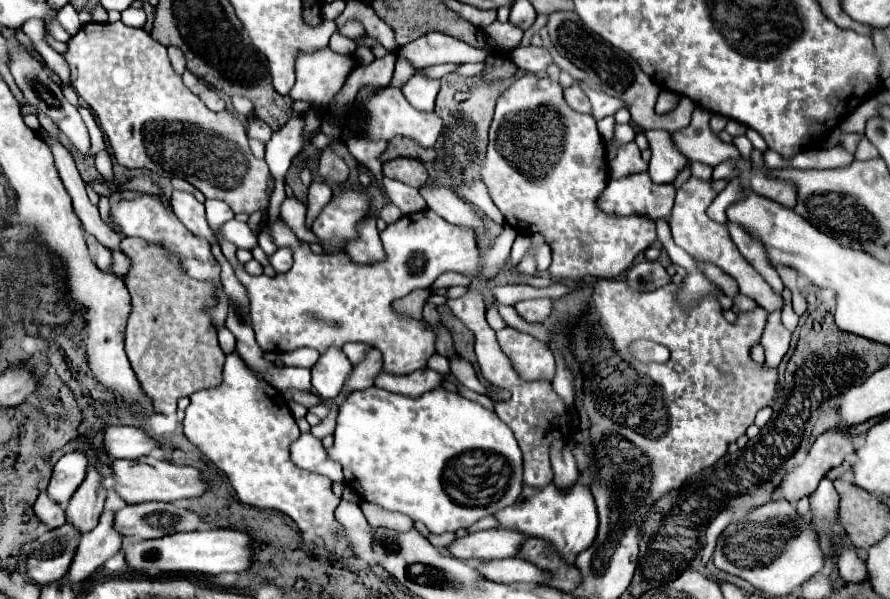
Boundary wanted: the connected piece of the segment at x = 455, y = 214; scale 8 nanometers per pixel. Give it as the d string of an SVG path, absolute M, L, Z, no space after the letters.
M424 184L418 192L426 200L428 208L434 210L444 220L458 224L458 226L470 226L474 230L484 228L480 216L474 212L474 208L470 204L466 204L464 200L460 200L452 190L444 188L444 186Z

